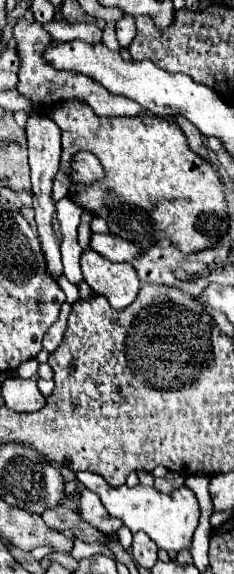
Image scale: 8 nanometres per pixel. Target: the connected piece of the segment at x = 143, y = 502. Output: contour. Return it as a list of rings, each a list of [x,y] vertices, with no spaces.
[[[80,471],[76,473],[78,481],[86,487],[92,489],[94,493],[98,493],[102,505],[106,507],[108,515],[120,519],[126,527],[130,527],[132,533],[136,531],[144,531],[148,533],[148,537],[160,547],[170,551],[180,551],[192,545],[192,537],[194,537],[194,529],[198,527],[198,519],[200,519],[200,505],[196,495],[192,493],[192,489],[188,489],[186,485],[174,489],[170,495],[164,495],[160,491],[156,491],[154,487],[144,487],[144,485],[136,485],[136,487],[110,487],[104,477],[90,473],[90,471]]]

